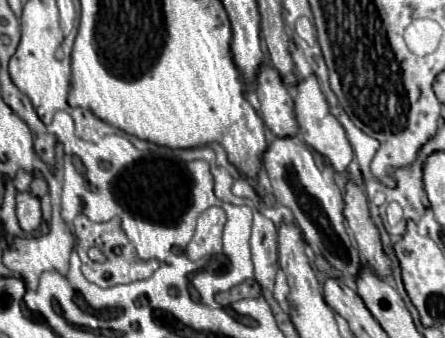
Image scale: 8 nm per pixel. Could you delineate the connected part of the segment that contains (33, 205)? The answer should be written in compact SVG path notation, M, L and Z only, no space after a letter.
M29 190L17 192L17 218L19 218L19 224L25 232L37 228L39 222L41 222L39 198L33 196Z

